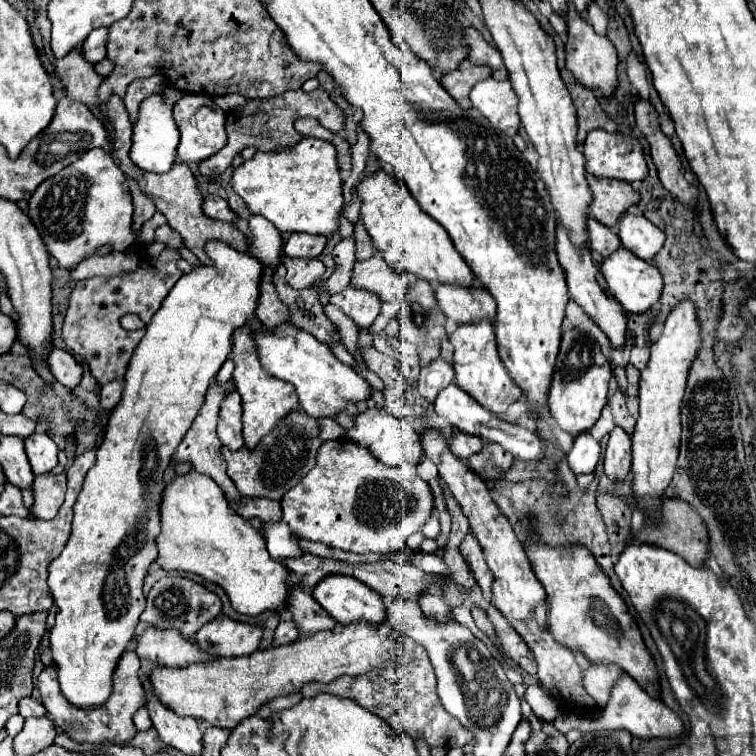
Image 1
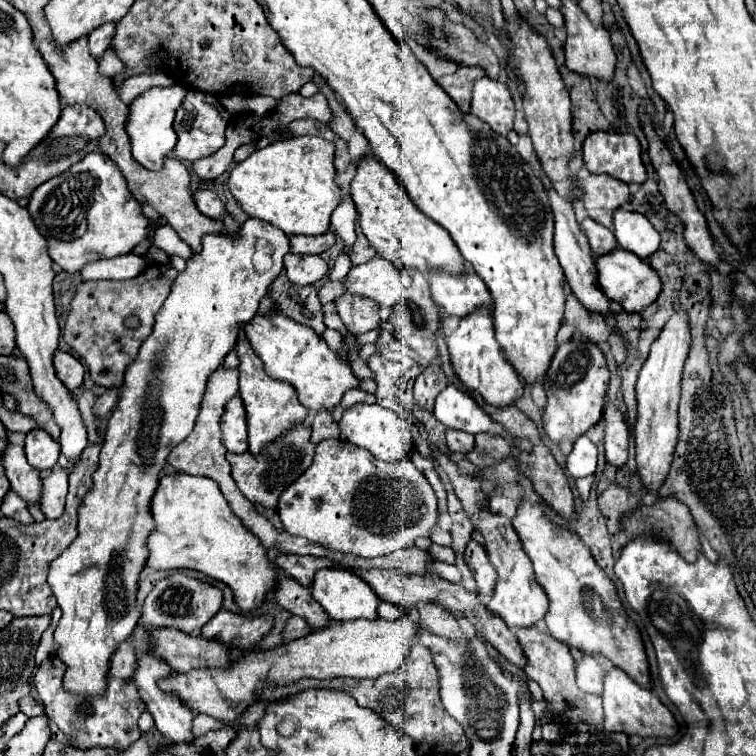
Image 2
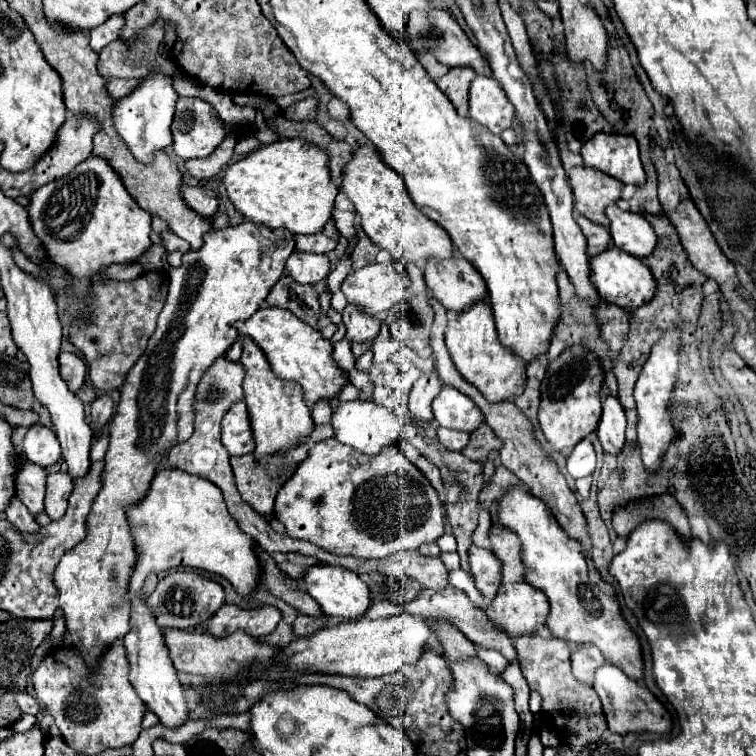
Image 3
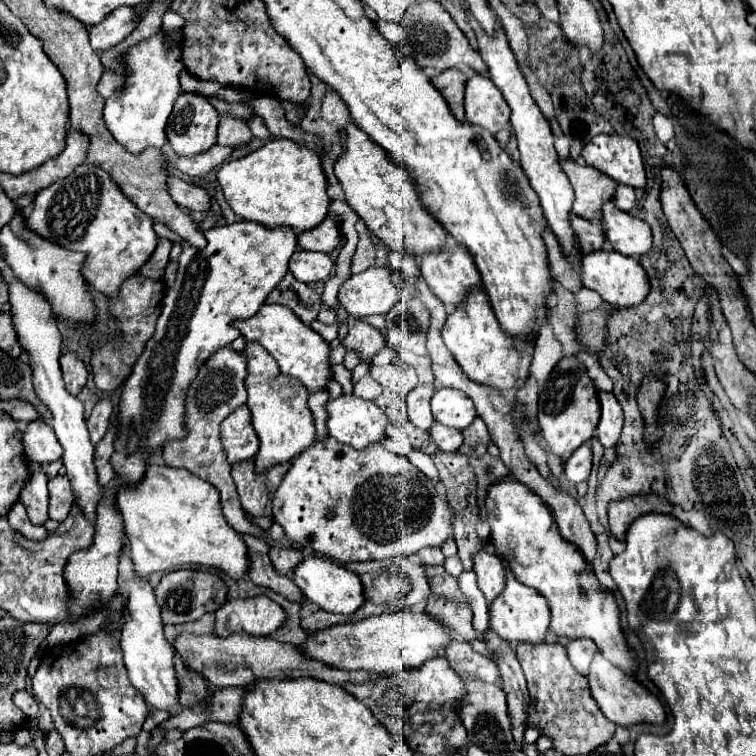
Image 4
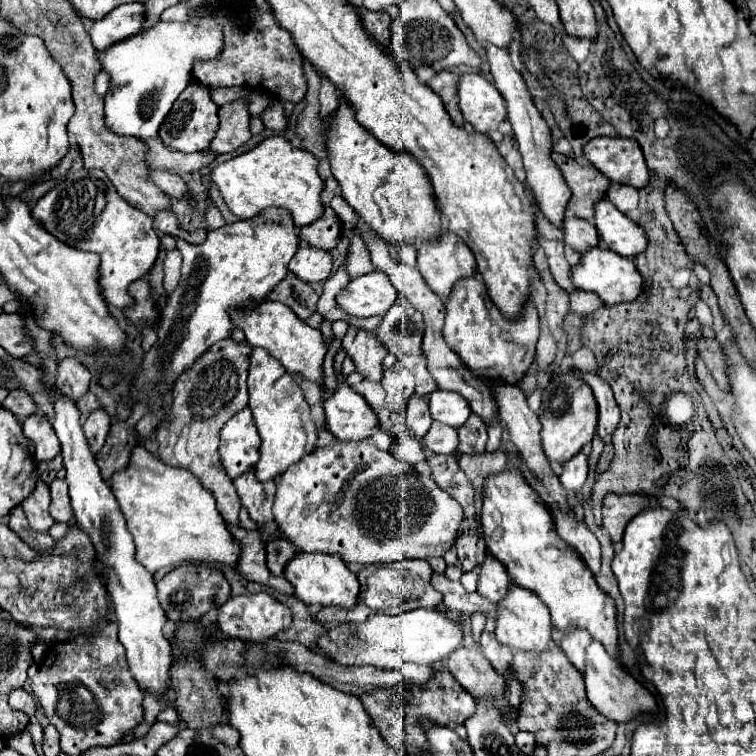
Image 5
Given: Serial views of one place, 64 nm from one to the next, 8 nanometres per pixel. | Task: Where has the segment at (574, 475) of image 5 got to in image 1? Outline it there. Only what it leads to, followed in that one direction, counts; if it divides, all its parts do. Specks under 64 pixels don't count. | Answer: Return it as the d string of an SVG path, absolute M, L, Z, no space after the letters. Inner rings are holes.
M588 432L576 436L574 448L568 454L568 466L574 474L592 474L600 458L600 444Z

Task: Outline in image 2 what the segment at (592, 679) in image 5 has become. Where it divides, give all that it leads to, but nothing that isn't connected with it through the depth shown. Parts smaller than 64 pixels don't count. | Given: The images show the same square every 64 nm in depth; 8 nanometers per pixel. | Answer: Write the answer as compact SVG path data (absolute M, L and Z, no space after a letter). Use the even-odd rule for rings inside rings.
M612 668L604 676L604 690L602 690L602 700L604 700L604 724L600 726L590 726L589 724L578 724L572 728L579 733L597 731L624 732L628 736L638 734L642 738L646 736L660 736L660 738L670 738L678 732L678 722L674 714L654 696L650 690L640 688L634 680L626 676L624 670Z

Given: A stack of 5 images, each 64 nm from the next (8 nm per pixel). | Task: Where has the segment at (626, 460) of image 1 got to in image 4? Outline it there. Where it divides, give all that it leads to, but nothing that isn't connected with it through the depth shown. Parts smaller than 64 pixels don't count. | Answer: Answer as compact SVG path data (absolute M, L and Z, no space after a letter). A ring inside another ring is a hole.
M598 390L598 400L600 400L600 424L596 430L598 440L602 442L604 448L614 448L616 440L620 436L622 424L624 424L624 416L622 416L622 408L618 404L618 400L614 398L612 392L602 392Z

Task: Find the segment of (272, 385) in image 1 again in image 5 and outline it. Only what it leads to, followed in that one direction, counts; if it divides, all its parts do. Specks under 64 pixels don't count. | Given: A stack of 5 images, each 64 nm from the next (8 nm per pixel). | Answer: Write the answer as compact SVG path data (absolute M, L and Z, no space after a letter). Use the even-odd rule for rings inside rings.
M254 348L250 356L248 392L248 406L254 414L254 422L262 438L260 462L256 464L256 478L260 482L278 480L288 470L288 466L300 462L302 456L310 454L316 448L318 430L310 416L310 406L304 400L300 386L290 378L286 368L268 352L264 352L264 348Z

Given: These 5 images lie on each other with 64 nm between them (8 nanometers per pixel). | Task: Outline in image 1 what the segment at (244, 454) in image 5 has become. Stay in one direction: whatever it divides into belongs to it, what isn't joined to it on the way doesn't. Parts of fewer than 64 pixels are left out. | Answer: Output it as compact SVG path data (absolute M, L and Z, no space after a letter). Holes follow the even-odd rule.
M236 390L230 392L222 402L220 420L218 420L218 438L230 450L240 450L244 446L244 440L242 440L242 404L240 404L240 394Z

